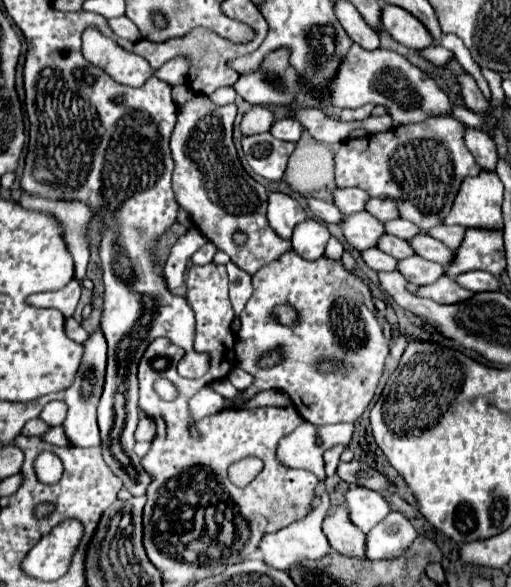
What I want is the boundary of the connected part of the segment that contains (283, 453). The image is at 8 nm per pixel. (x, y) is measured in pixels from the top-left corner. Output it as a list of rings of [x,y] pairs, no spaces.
[[[303,422],[289,436],[279,442],[277,456],[285,466],[303,468],[313,472],[319,480],[325,480],[323,452],[335,444],[349,444],[353,434],[353,424],[331,424],[313,426]]]

